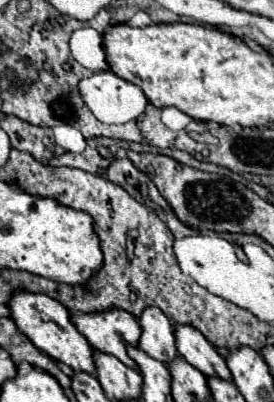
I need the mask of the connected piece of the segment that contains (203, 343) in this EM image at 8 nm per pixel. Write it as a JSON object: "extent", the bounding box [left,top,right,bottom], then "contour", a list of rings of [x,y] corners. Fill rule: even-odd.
{"extent":[176,325,232,381],"contour":[[[176,325],[176,347],[178,353],[198,371],[202,371],[206,377],[220,377],[226,381],[232,381],[232,373],[224,361],[224,357],[218,355],[214,345],[194,327],[190,325]]]}

